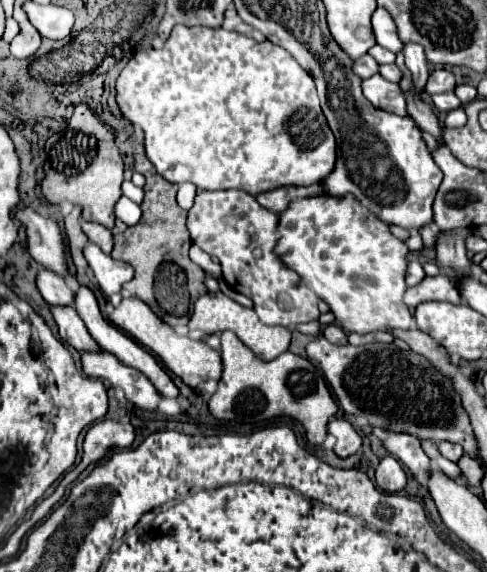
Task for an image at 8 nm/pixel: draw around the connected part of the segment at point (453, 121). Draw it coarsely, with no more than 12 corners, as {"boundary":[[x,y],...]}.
{"boundary":[[462,107],[446,117],[446,127],[462,127],[468,121]]}

